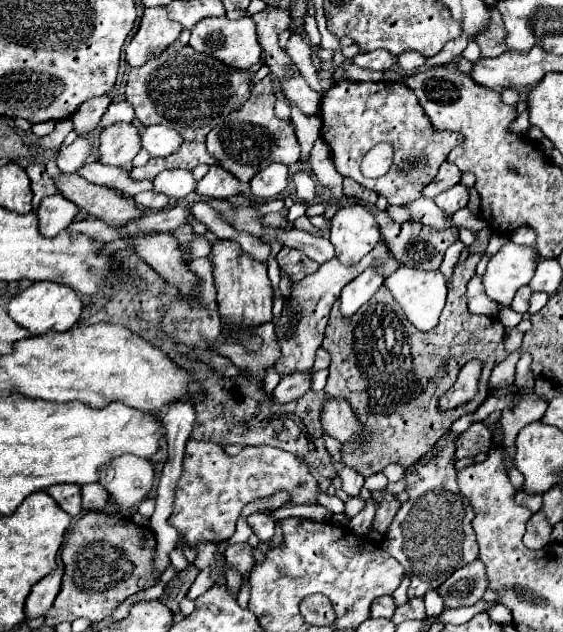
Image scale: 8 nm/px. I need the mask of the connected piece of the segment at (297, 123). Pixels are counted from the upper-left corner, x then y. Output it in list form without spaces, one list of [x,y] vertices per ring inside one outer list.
[[[290,102],[290,108],[292,108],[292,122],[294,122],[294,128],[296,128],[296,136],[298,136],[298,142],[300,142],[300,148],[302,148],[302,156],[300,160],[306,160],[310,150],[312,150],[312,144],[314,140],[320,136],[320,118],[316,116],[306,116],[304,112],[298,110],[296,102]]]

